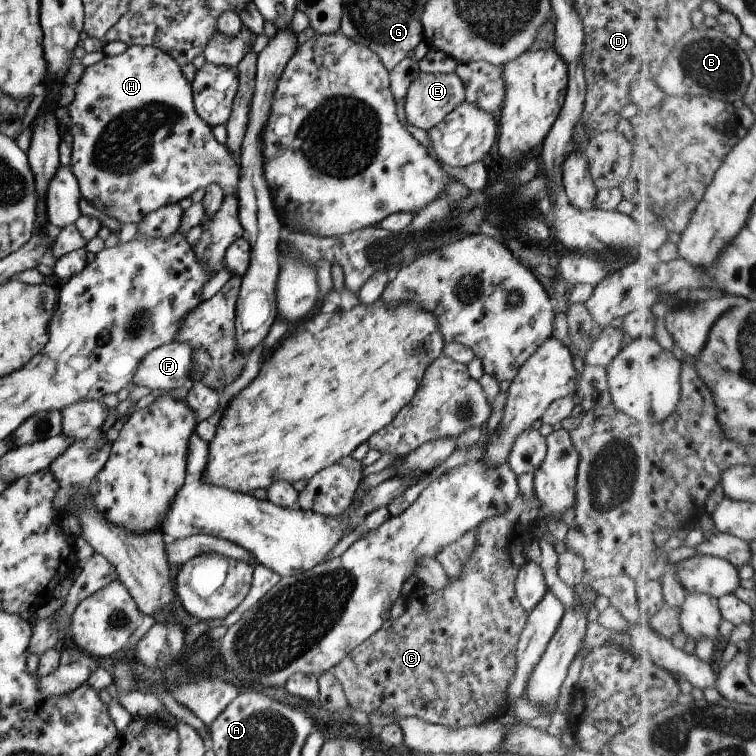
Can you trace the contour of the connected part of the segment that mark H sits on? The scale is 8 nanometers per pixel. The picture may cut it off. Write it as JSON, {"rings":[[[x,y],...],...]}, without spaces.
{"rings":[[[128,46],[126,50],[119,55],[109,56],[104,54],[99,62],[84,67],[82,75],[76,82],[72,101],[68,104],[69,110],[69,129],[71,133],[71,152],[68,167],[78,184],[80,197],[89,202],[93,208],[96,208],[108,218],[115,218],[120,225],[128,223],[137,223],[146,214],[157,210],[160,206],[171,203],[178,203],[179,200],[189,196],[197,188],[205,188],[209,184],[217,184],[219,188],[231,186],[235,188],[236,182],[239,182],[239,164],[235,158],[229,154],[229,150],[224,144],[217,143],[211,134],[211,127],[203,122],[195,112],[193,106],[190,82],[187,81],[180,66],[162,50],[157,50],[153,46]]]}

